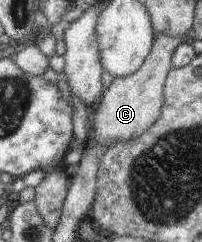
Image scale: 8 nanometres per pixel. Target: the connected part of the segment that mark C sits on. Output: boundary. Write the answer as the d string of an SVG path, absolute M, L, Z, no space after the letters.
M163 34L155 39L149 59L134 75L112 81L95 108L91 139L108 149L116 142L139 138L157 122L165 104L165 83L173 68L174 52L184 41L185 38Z

